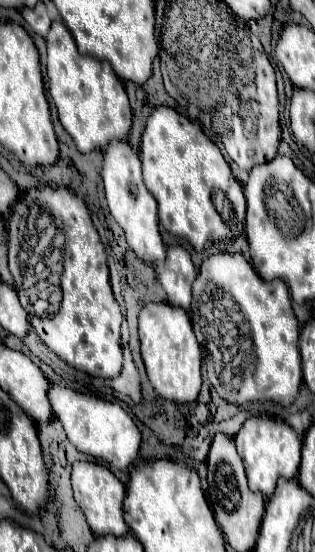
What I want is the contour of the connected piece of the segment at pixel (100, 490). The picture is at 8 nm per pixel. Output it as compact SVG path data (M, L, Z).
M77 462L73 464L71 472L71 484L75 492L75 500L79 508L83 510L87 524L91 526L95 536L111 534L111 536L123 536L127 534L127 524L123 520L123 498L125 498L125 486L111 474L109 468L95 464L95 462Z

